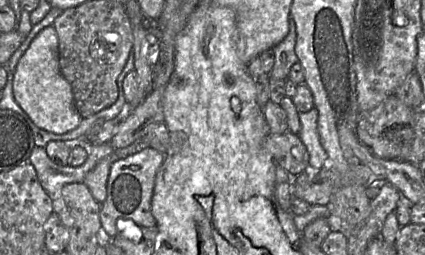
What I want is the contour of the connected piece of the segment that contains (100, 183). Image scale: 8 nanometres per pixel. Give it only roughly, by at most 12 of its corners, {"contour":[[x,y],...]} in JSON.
{"contour":[[138,139],[114,150],[86,174],[83,183],[98,203],[106,199],[107,181],[115,161],[135,154],[147,143]]}

